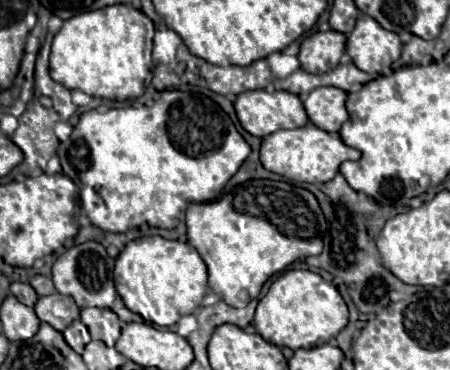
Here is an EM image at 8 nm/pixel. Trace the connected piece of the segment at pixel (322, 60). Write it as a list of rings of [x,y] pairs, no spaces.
[[[336,30],[316,32],[308,36],[302,46],[298,60],[302,68],[310,74],[324,74],[338,66],[340,56],[346,50],[346,36]]]

